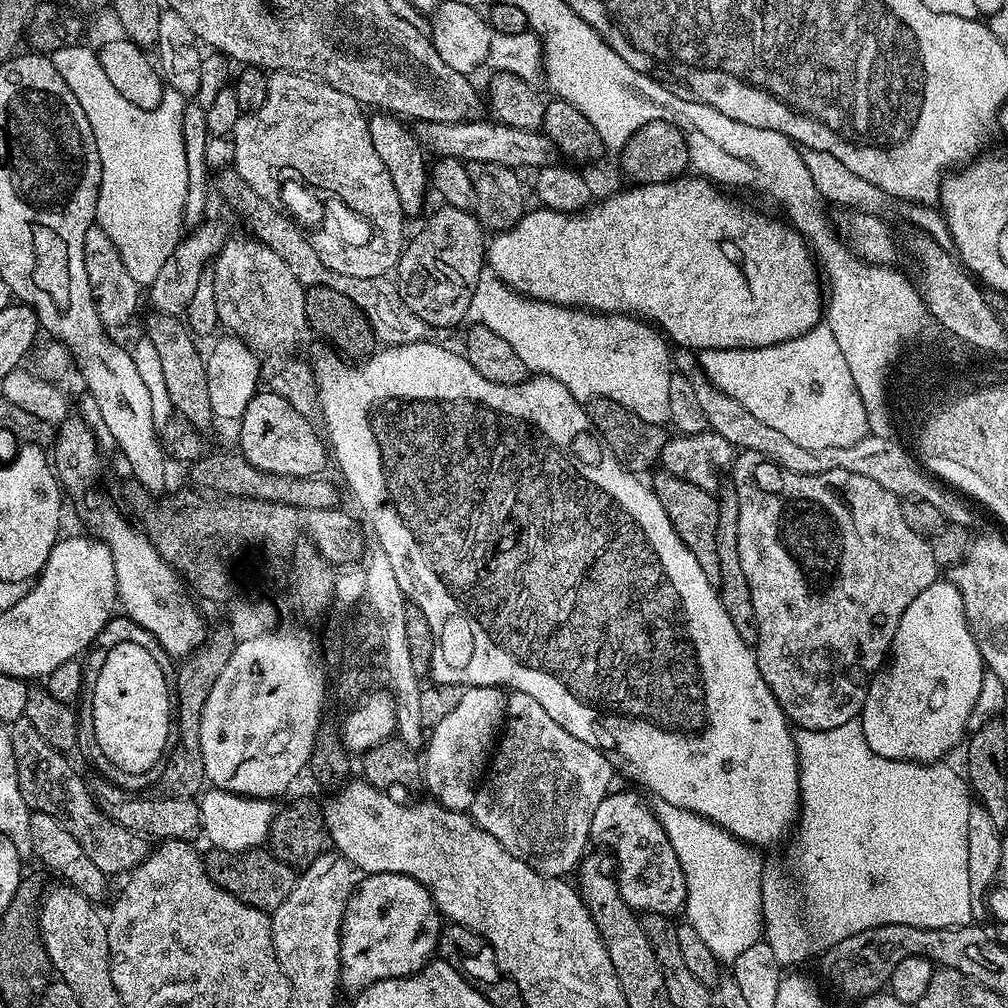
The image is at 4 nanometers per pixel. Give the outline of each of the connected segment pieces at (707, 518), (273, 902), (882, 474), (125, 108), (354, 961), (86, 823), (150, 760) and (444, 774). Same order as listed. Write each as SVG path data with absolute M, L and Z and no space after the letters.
M660 470L650 487L655 492L658 502L662 502L662 510L666 510L666 518L670 518L670 526L682 538L684 545L694 554L698 566L702 566L702 574L711 584L719 585L718 570L718 499L713 493L694 486L694 482L686 482L686 478L674 478L674 474Z
M263 847L252 848L246 852L224 852L212 850L206 856L208 877L219 888L234 894L246 906L254 906L266 913L273 913L286 898L290 898L290 890L296 885L297 869L290 864L284 864L271 851Z
M677 351L674 356L674 368L677 373L687 376L688 380L694 386L694 390L698 394L698 406L702 406L702 414L706 414L706 418L708 419L708 428L711 429L711 431L717 432L722 438L726 438L726 442L730 442L733 449L762 454L768 460L772 460L778 466L782 466L794 474L822 474L826 470L838 470L839 468L842 470L850 470L850 474L862 474L865 478L874 478L874 482L878 482L878 486L890 490L890 494L899 496L905 501L911 502L914 500L921 500L930 506L934 506L937 513L939 513L943 519L945 516L945 521L947 521L948 524L971 525L972 512L963 504L965 501L961 499L955 491L945 487L939 479L929 475L922 467L921 461L917 459L913 453L912 457L911 454L899 444L899 439L878 438L869 434L862 438L862 442L854 442L854 446L826 446L826 450L806 450L806 446L798 446L792 439L785 438L781 432L774 430L774 426L766 426L766 422L754 418L754 414L750 414L750 410L746 410L737 400L730 398L725 392L718 390L712 385L712 381L709 380L698 367L698 356L695 351Z
M87 46L59 48L58 51L51 53L50 58L58 74L62 74L62 82L66 82L70 90L74 90L78 106L86 110L86 122L90 122L90 130L98 146L102 162L102 182L98 190L95 223L102 230L106 230L110 242L118 246L122 262L126 262L126 270L130 270L130 278L134 278L134 282L141 286L152 285L167 260L175 254L176 246L186 228L184 207L188 175L186 146L182 146L180 141L179 115L160 116L161 114L156 112L142 110L137 104L127 100L118 90L114 90L114 82L106 78L106 70L102 70L99 55Z
M374 872L355 885L340 927L340 982L352 994L374 982L412 976L433 959L440 942L442 917L430 894L414 878Z
M23 718L13 720L10 727L10 742L14 742L14 766L18 766L18 786L22 789L22 798L26 798L26 806L33 812L58 818L58 822L70 830L78 846L86 850L90 862L94 862L94 866L98 866L98 870L102 870L105 876L123 877L137 868L149 856L149 841L126 830L100 809L93 789L84 785L83 778L72 769L69 757L50 746L50 742L46 742L46 738L34 730L30 721Z
M121 641L108 648L106 662L98 670L98 682L94 682L94 738L118 770L151 773L152 767L165 759L174 732L174 696L162 678L155 651L144 642Z
M486 686L464 688L458 707L431 729L422 756L422 780L425 785L428 783L431 799L437 804L455 812L471 809L477 787L497 747L507 710L505 689Z

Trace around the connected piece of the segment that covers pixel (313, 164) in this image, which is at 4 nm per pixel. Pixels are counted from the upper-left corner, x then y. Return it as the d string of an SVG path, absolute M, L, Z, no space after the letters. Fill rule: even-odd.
M298 72L271 73L266 102L262 102L257 112L240 115L232 131L232 141L236 172L260 197L272 200L273 196L280 195L284 184L290 181L311 185L321 195L340 199L350 210L368 220L374 233L370 243L372 250L404 250L406 217L398 202L398 193L394 190L394 182L390 182L390 170L386 170L382 158L378 158L378 150L374 150L374 142L370 140L365 109L357 100L350 98L350 94L342 94L342 90L334 90L334 86ZM333 176L338 176L338 185L331 184Z

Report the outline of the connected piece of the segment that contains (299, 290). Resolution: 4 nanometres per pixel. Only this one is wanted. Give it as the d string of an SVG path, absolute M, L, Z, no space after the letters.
M245 235L236 236L233 240L232 238L225 239L223 247L217 253L210 268L214 274L214 294L218 297L218 318L221 325L231 335L239 336L253 352L261 357L269 356L269 368L268 364L266 368L267 387L282 398L286 398L286 402L290 402L294 410L298 410L303 416L311 417L318 408L313 365L311 363L299 364L294 357L288 356L303 342L304 335L309 335L310 332L304 301L306 289L298 282L298 278L294 278L294 274L286 267L286 262L282 262L282 258L278 258L278 254L270 250L270 246L266 246L261 240L251 235Z

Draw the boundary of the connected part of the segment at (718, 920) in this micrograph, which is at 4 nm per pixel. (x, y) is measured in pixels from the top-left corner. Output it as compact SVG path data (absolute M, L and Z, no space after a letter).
M663 802L657 803L654 811L662 822L662 830L666 830L666 838L670 838L670 846L674 846L674 854L678 854L678 862L686 878L688 901L684 904L683 910L686 923L694 926L694 930L698 930L702 942L710 946L710 954L714 954L721 962L736 960L738 954L742 954L742 950L754 946L762 939L763 884L766 872L764 872L763 862L760 861L761 853L749 850L745 841L739 840L731 832L720 828L713 820L705 820L697 812Z

